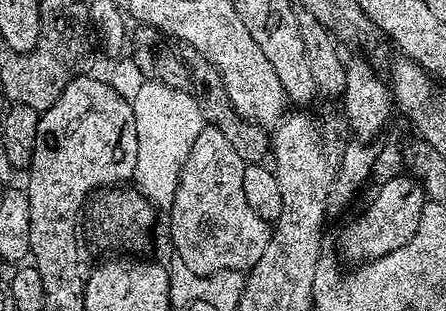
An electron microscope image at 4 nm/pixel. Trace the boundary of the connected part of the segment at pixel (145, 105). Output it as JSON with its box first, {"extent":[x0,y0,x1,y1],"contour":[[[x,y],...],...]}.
{"extent":[130,80,206,207],"contour":[[[141,80],[139,84],[136,94],[130,97],[134,123],[138,127],[138,163],[134,185],[153,206],[168,207],[178,191],[182,167],[206,122],[199,100],[187,88],[175,89],[166,83],[148,80]]]}

